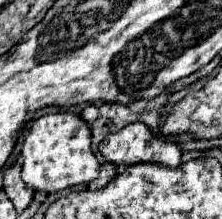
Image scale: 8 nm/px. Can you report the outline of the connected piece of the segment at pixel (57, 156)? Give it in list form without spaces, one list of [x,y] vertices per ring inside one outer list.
[[[49,113],[39,117],[23,141],[23,181],[45,193],[63,191],[75,185],[87,185],[99,175],[99,163],[91,149],[89,125],[73,113]]]

